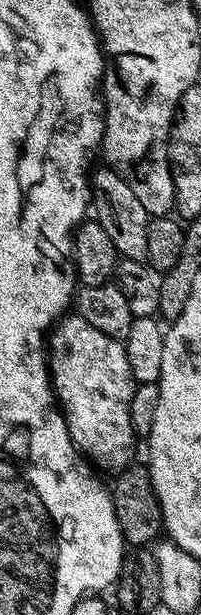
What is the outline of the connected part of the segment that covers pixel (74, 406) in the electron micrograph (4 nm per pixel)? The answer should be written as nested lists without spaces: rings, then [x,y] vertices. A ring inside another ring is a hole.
[[[72,313],[52,335],[50,386],[68,421],[72,444],[85,460],[111,473],[119,473],[133,462],[138,436],[130,421],[130,401],[138,384],[130,373],[130,361],[121,340],[98,333],[90,321]]]

